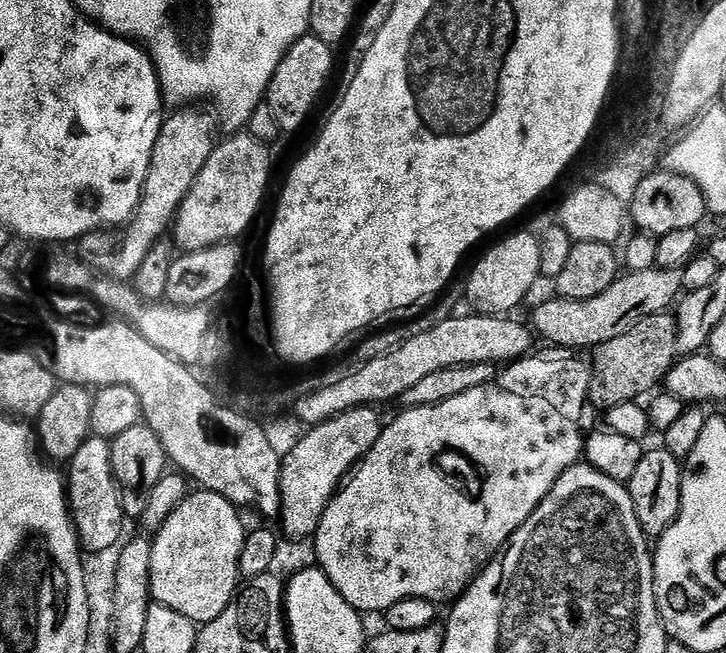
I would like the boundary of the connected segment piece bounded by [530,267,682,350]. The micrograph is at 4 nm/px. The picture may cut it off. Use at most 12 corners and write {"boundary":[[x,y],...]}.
{"boundary":[[679,271],[617,275],[589,300],[555,298],[530,328],[557,349],[594,350],[671,309]]}

